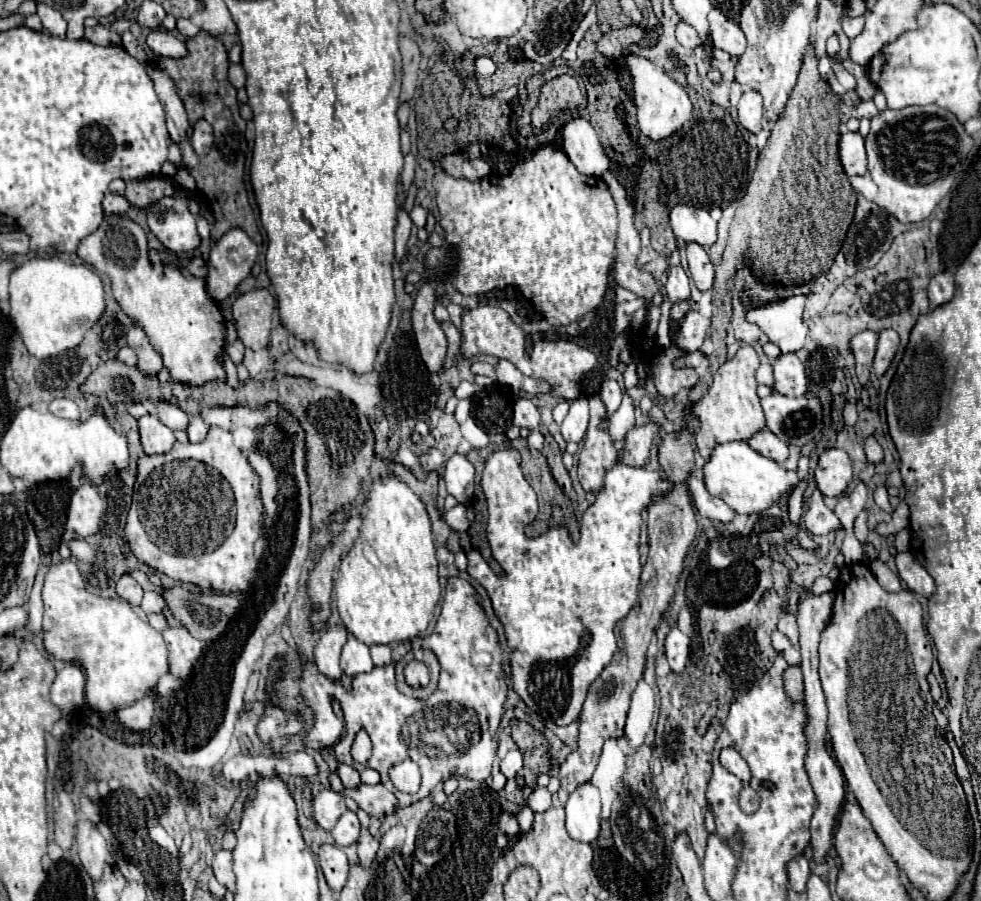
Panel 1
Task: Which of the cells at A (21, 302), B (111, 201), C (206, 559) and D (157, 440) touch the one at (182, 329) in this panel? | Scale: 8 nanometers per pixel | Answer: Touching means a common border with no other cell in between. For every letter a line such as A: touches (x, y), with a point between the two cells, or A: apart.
A: touches (89, 266)
B: touches (114, 214)
C: apart
D: apart

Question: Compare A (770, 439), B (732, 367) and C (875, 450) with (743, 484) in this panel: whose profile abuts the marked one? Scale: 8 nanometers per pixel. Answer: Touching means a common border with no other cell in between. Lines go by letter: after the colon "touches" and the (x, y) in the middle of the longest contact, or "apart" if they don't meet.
A: touches (762, 454)
B: touches (723, 443)
C: apart

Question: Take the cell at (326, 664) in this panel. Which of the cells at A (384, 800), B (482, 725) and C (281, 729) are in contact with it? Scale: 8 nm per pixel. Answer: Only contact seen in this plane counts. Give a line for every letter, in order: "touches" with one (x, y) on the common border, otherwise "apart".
A: apart
B: touches (323, 673)
C: apart

